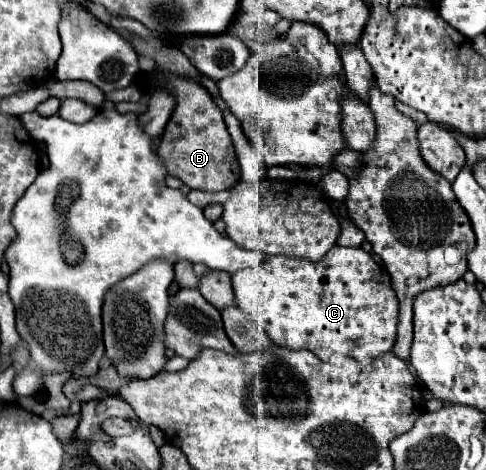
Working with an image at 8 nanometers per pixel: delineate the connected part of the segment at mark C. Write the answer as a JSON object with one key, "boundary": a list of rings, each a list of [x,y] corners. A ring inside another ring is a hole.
{"boundary":[[[333,246],[319,262],[267,256],[261,266],[235,272],[231,276],[231,284],[235,292],[235,304],[247,314],[247,320],[269,334],[273,344],[289,346],[289,350],[311,350],[323,362],[327,362],[331,354],[345,354],[363,364],[379,360],[395,346],[399,300],[395,298],[385,274],[379,270],[379,264],[363,248]]]}

